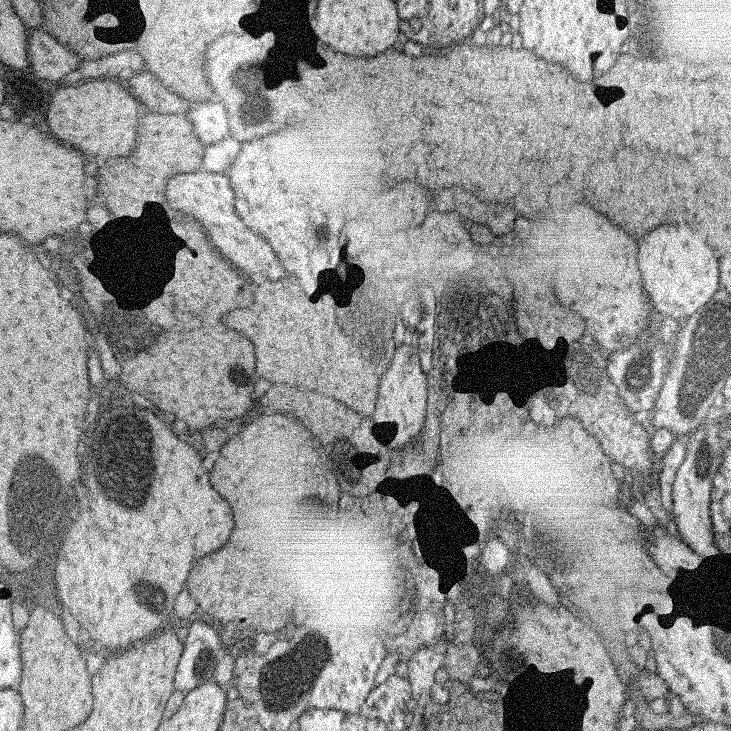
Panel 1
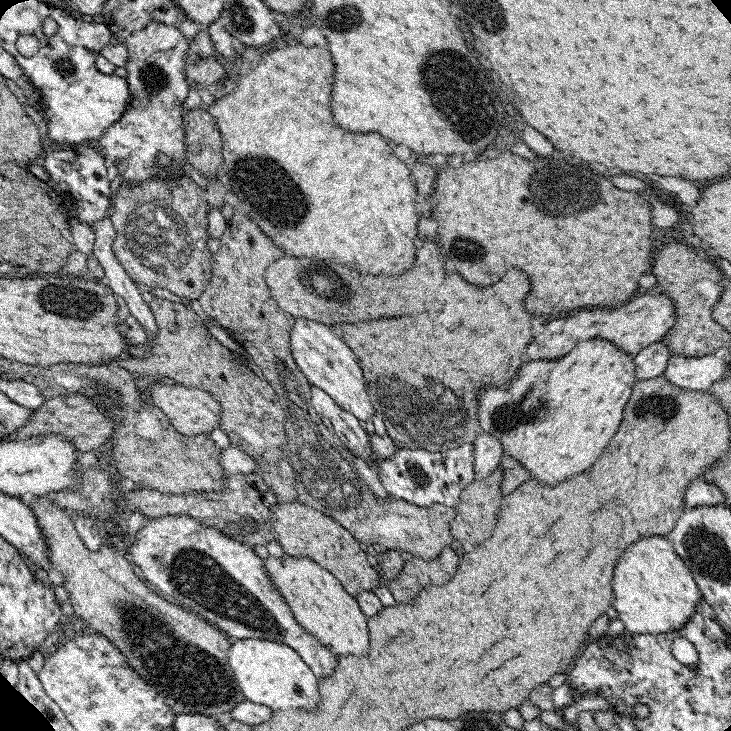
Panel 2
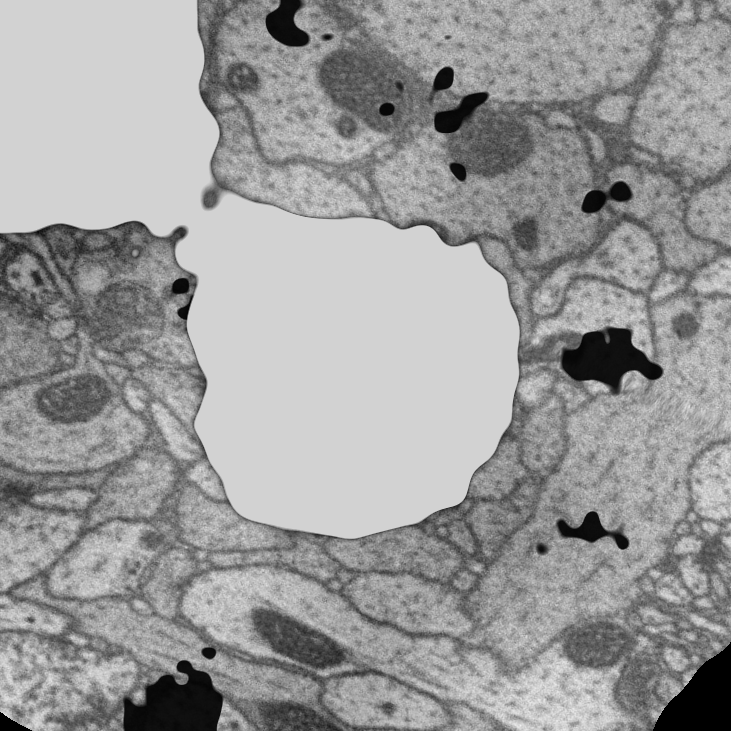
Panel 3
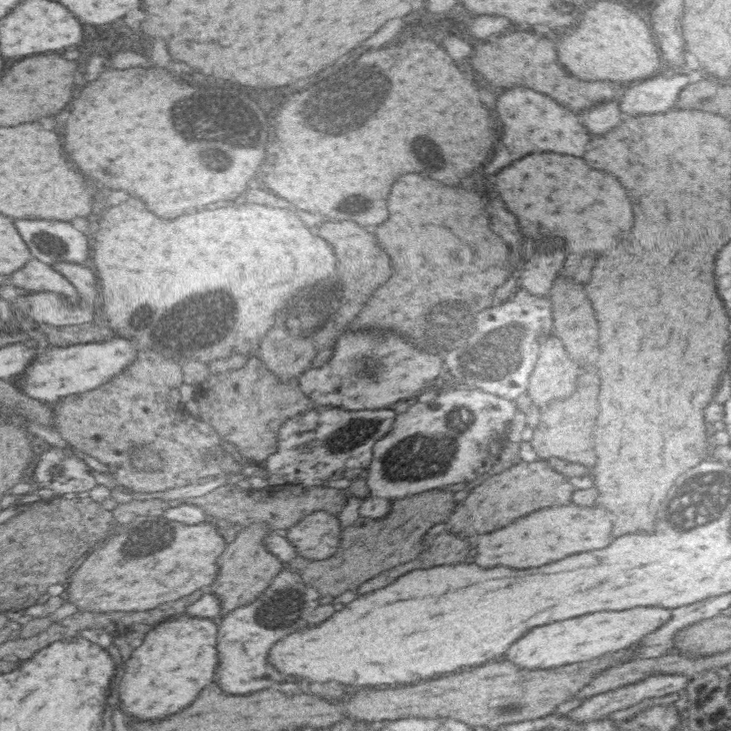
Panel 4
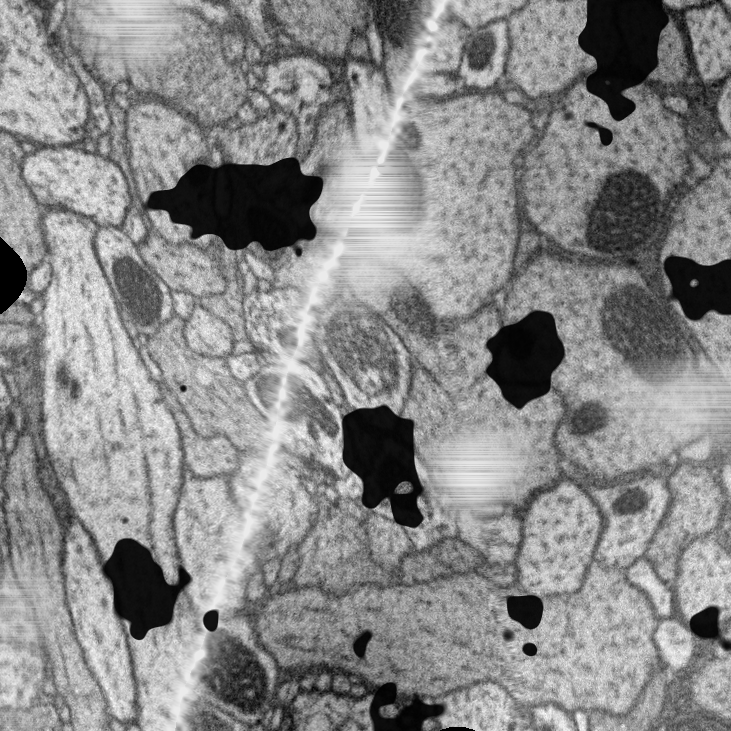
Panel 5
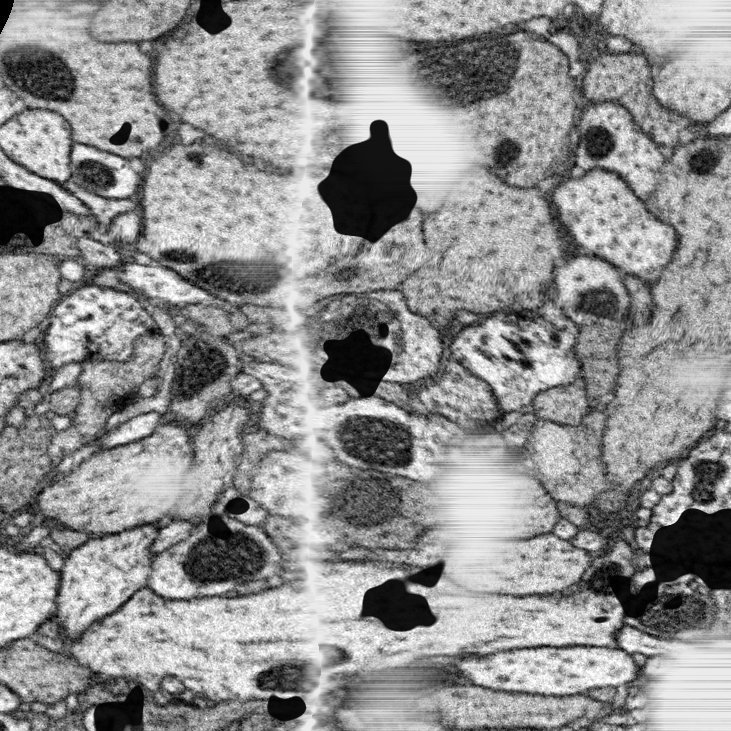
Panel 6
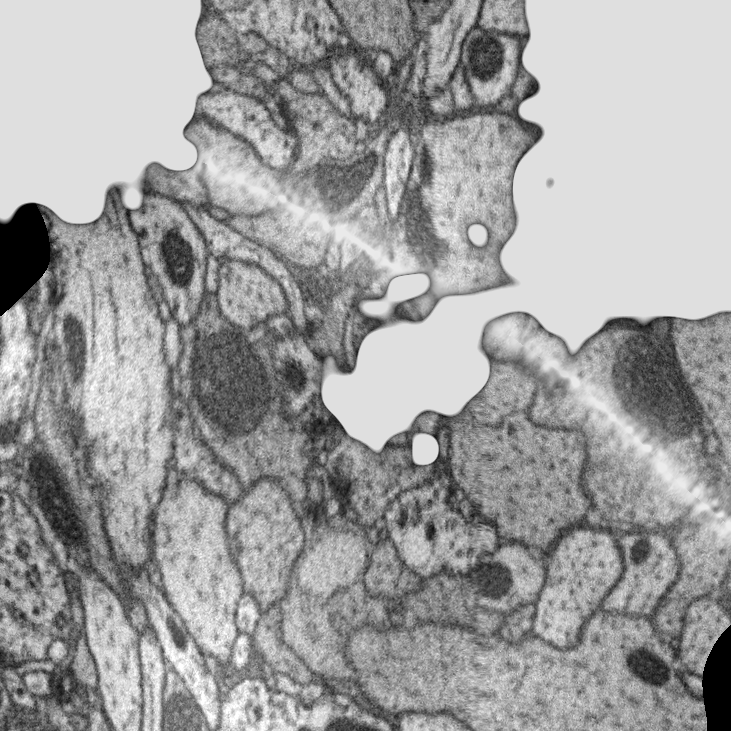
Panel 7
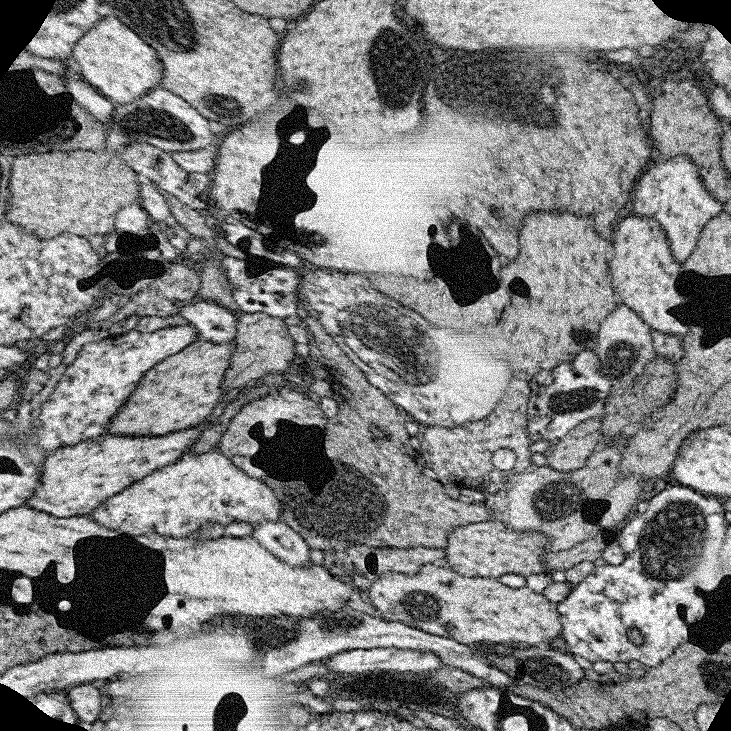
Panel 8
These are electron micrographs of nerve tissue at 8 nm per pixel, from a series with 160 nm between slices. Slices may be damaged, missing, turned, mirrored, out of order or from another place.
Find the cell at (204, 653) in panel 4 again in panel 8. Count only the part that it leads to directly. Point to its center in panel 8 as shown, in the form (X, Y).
(74, 480)

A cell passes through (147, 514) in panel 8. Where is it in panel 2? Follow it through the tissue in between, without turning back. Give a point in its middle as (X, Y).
(45, 464)

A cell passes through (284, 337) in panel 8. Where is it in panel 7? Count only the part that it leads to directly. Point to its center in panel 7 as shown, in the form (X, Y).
(301, 239)

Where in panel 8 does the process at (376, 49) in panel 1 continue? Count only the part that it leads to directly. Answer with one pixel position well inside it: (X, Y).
(709, 461)

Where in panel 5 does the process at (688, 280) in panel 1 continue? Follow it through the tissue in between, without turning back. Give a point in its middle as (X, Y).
(94, 613)

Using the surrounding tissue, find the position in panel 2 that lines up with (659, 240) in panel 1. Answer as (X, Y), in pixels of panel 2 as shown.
(299, 676)

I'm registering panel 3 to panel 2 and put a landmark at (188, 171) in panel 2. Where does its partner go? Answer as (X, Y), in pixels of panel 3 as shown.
(145, 249)

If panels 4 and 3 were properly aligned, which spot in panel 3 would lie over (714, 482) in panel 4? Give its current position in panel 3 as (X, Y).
(608, 634)

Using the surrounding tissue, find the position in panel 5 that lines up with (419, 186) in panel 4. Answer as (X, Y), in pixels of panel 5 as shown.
(540, 410)

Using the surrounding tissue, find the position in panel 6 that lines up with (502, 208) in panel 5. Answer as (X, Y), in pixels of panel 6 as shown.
(280, 195)

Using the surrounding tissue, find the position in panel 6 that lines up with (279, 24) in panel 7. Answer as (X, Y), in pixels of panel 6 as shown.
(12, 391)

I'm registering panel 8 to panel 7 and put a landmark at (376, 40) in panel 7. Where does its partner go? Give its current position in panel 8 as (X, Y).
(102, 214)

